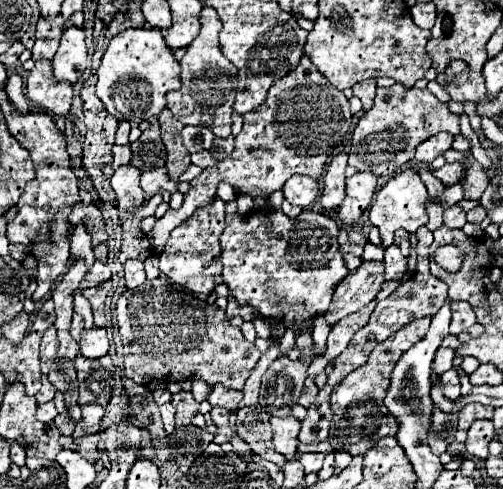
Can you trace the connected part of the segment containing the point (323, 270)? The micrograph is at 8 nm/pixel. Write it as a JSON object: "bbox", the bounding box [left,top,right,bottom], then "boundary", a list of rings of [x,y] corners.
{"bbox":[221,204,349,362],"boundary":[[[237,204],[225,206],[227,226],[221,234],[223,282],[239,306],[253,306],[257,314],[285,328],[299,328],[295,348],[301,352],[301,362],[313,362],[323,354],[313,354],[315,344],[311,330],[303,328],[317,316],[325,314],[335,288],[349,274],[343,260],[337,236],[339,224],[321,212],[303,210],[297,218],[287,218],[281,210],[269,206],[251,210],[247,216],[237,216]]]}

